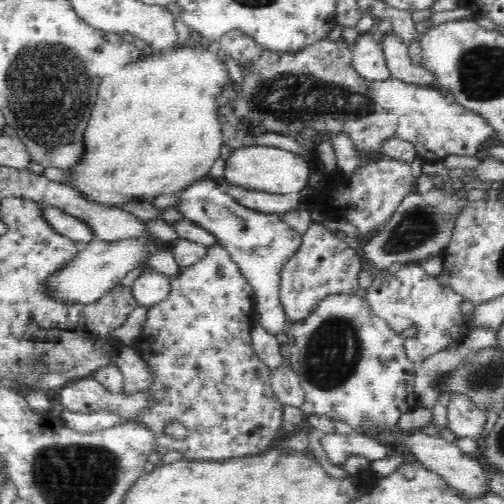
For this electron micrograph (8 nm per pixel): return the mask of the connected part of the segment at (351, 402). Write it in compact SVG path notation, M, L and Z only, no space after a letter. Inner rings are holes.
M326 296L308 318L289 325L286 333L290 368L296 373L305 392L305 401L301 406L305 416L327 416L366 432L370 426L396 425L405 412L416 406L414 380L418 365L409 360L405 351L405 339L400 333L394 332L385 320L374 314L362 296Z

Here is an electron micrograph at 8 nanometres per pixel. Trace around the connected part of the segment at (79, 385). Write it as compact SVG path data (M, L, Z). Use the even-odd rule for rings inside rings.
M93 376L64 384L58 390L58 401L73 414L110 412L121 418L130 418L140 407L146 405L146 394L116 393L98 382Z

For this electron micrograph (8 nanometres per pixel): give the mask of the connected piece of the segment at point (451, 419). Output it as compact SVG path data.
M453 397L447 402L448 426L458 438L470 438L481 445L483 439L487 436L484 432L486 426L486 414L477 410L467 398Z

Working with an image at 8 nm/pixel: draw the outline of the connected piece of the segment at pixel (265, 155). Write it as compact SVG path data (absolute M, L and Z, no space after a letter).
M246 145L234 149L225 160L223 180L253 191L270 194L294 194L308 187L310 164L302 155L265 145Z

